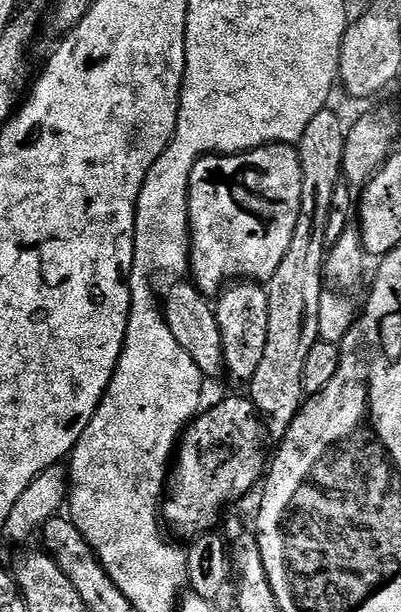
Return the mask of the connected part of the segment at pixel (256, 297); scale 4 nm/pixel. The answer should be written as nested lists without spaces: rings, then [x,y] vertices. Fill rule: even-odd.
[[[235,282],[218,297],[218,300],[214,310],[217,326],[221,330],[223,367],[226,375],[231,375],[235,380],[249,382],[253,374],[257,374],[257,366],[261,366],[261,357],[265,355],[265,342],[269,342],[267,289],[259,282]]]

